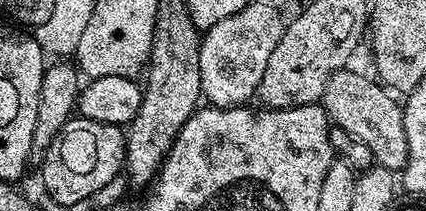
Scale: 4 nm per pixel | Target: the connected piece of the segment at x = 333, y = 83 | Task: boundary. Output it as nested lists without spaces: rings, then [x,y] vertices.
[[[354,67],[336,71],[326,86],[324,108],[335,126],[343,128],[348,135],[365,143],[374,152],[375,162],[381,168],[402,171],[406,167],[408,139],[404,133],[403,106],[389,97],[391,94],[377,80],[369,81]]]

